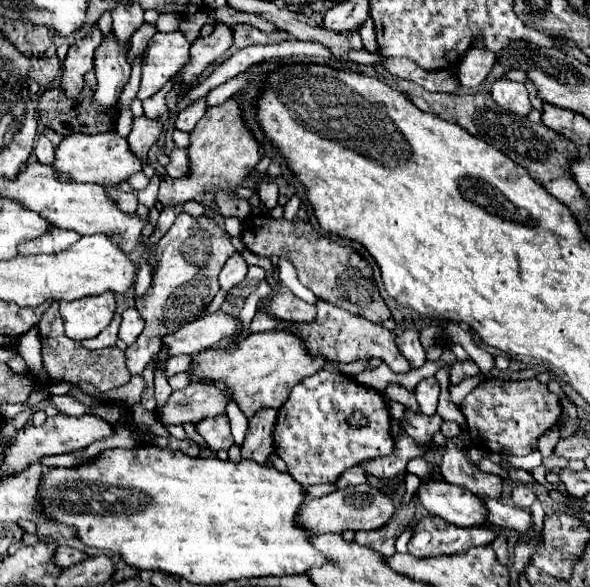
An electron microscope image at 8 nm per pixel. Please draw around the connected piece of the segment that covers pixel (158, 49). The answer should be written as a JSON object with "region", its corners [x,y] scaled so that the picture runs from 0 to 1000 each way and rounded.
{"region":[[[305,53],[295,56],[264,56],[241,101],[241,141],[231,169],[244,172],[268,158],[292,128],[312,114],[322,101],[322,73]]]}

